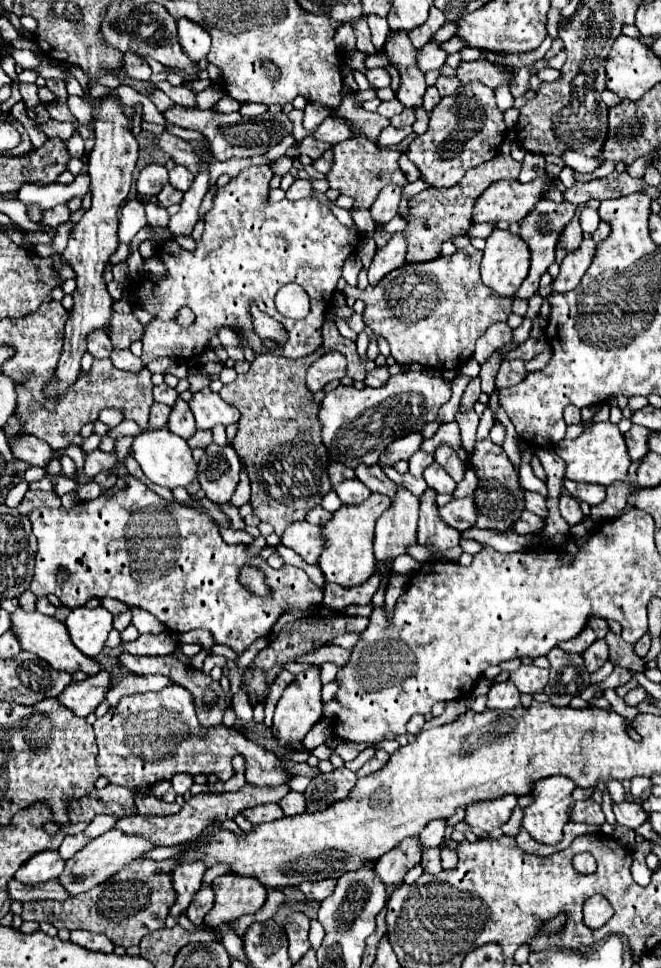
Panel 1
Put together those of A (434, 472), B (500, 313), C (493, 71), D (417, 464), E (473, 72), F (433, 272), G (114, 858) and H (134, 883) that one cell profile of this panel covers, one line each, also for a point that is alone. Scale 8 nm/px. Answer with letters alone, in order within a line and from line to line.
A
B F
C E
D
G
H

